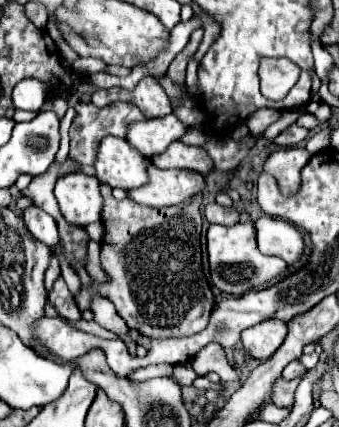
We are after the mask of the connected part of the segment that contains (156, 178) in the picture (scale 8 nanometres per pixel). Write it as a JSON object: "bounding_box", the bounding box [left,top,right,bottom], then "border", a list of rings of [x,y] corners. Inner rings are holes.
{"bounding_box":[129,166,205,208],"border":[[[151,166],[147,186],[129,190],[129,198],[151,208],[177,206],[205,190],[205,176],[191,170],[161,170]]]}

